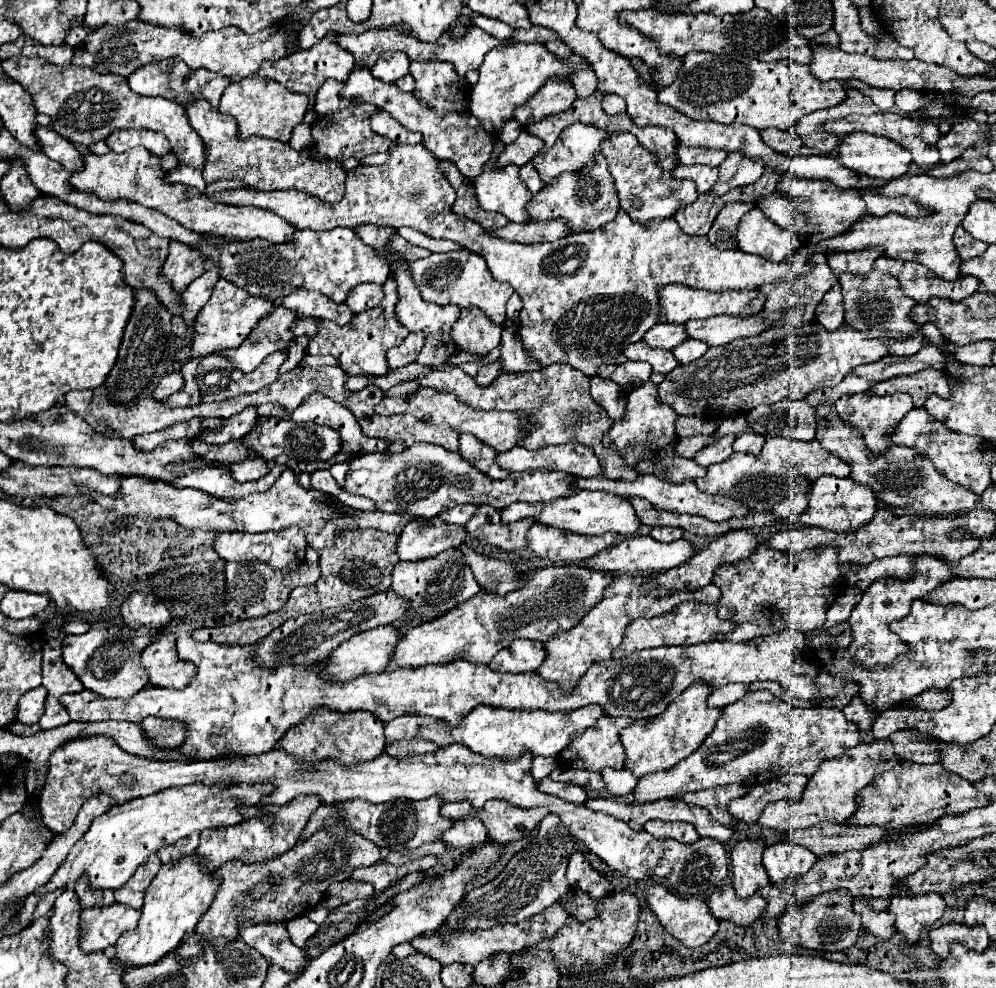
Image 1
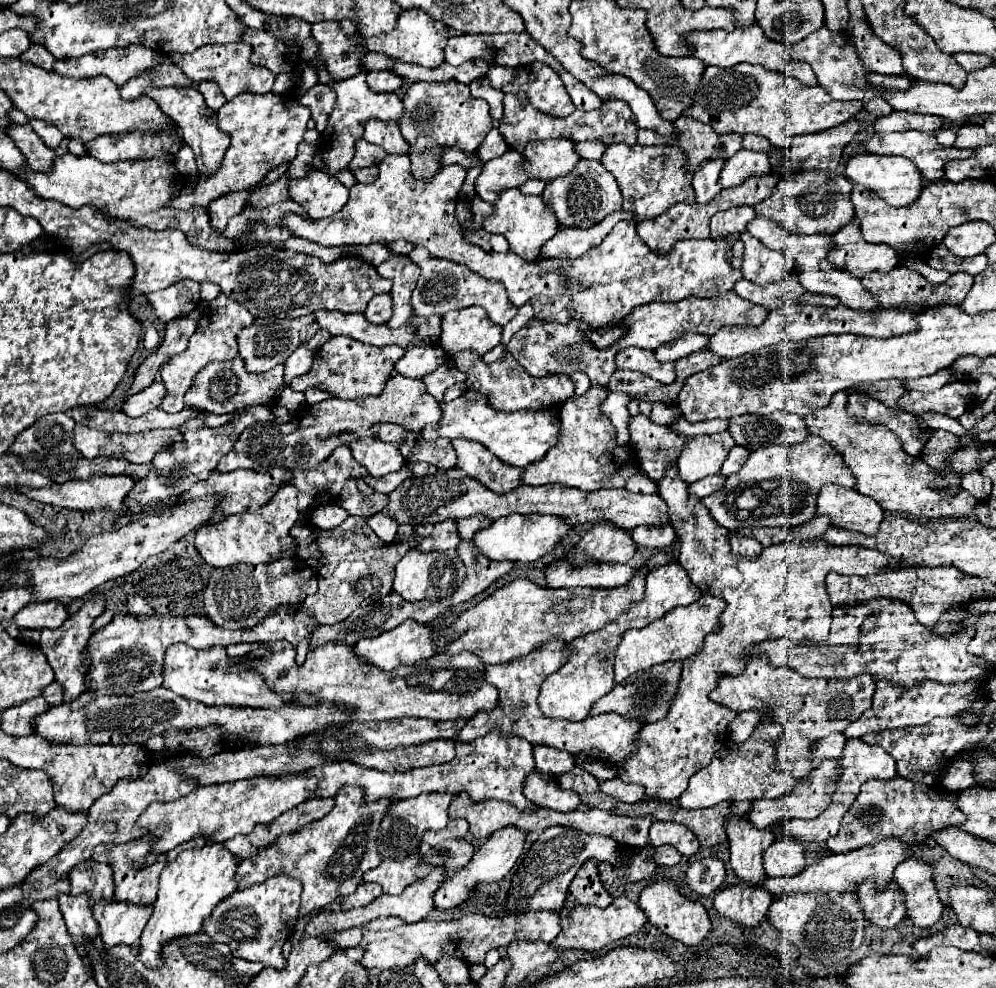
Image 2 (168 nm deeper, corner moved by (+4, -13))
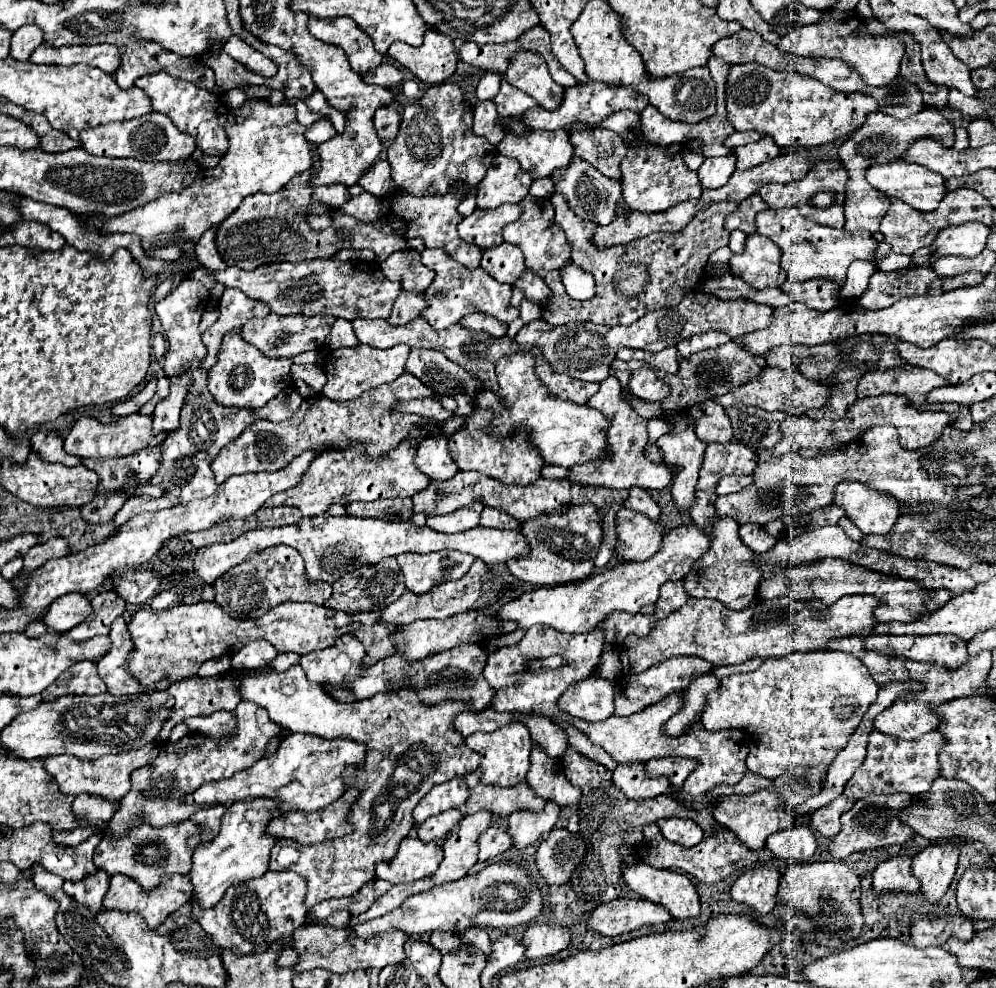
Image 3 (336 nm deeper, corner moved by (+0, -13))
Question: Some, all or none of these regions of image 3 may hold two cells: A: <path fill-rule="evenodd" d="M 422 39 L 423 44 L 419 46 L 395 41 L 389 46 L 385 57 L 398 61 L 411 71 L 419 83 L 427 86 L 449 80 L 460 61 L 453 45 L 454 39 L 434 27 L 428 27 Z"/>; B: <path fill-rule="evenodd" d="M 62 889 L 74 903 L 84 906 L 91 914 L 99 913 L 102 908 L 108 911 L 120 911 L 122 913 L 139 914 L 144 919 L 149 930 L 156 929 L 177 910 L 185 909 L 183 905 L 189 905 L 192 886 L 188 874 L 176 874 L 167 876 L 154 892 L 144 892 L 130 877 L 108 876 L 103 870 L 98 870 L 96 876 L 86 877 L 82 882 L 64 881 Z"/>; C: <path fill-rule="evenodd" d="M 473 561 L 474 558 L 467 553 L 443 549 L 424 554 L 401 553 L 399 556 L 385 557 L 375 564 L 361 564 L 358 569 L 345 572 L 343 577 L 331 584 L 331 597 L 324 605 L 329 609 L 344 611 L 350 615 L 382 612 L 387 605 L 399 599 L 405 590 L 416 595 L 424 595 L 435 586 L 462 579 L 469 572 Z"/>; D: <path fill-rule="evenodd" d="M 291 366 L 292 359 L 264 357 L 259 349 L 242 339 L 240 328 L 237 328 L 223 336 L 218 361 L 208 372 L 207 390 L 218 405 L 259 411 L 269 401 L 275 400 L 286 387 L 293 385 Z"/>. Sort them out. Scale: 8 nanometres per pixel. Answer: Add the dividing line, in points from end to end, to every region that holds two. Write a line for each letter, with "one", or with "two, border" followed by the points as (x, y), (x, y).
A: one
B: two, border (110, 876), (108, 888), (101, 901), (103, 907)
C: two, border (396, 556), (395, 558), (406, 589)
D: one

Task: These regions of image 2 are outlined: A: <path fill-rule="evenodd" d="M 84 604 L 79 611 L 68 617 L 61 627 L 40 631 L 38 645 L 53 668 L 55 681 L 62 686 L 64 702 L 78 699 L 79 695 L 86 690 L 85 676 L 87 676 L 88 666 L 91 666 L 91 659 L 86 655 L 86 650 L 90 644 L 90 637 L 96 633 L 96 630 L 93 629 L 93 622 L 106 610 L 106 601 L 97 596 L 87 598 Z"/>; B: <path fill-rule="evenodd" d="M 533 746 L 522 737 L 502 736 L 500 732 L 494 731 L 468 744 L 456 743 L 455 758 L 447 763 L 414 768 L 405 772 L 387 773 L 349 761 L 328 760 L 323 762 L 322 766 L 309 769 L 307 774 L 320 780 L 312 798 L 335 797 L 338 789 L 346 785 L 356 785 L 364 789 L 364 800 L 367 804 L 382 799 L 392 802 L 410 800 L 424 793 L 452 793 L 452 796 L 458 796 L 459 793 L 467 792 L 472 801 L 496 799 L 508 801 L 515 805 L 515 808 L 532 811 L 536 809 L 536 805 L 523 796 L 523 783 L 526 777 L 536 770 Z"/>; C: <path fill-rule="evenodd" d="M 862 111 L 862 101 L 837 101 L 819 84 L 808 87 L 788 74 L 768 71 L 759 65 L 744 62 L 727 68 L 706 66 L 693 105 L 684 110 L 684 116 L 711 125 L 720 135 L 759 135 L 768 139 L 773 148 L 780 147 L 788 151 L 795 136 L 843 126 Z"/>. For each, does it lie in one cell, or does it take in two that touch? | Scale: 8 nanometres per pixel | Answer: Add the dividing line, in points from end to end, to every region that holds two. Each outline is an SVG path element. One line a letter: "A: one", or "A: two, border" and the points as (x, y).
A: one
B: one
C: one

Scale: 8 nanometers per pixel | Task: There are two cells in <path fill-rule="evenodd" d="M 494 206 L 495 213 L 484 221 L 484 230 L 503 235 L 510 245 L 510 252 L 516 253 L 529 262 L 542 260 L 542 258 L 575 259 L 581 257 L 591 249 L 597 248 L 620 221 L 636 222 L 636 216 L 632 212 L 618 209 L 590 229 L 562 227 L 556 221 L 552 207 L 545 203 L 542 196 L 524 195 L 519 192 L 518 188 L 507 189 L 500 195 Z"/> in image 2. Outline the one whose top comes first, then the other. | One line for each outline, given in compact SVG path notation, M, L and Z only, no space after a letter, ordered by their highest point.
M518 188L507 189L494 203L495 213L484 221L484 230L489 233L503 235L510 245L510 252L516 253L529 262L542 260L541 248L548 239L557 234L560 228L552 207L542 196L524 195Z
M618 209L590 229L562 227L541 248L544 258L575 259L597 248L620 221L636 222L632 212Z

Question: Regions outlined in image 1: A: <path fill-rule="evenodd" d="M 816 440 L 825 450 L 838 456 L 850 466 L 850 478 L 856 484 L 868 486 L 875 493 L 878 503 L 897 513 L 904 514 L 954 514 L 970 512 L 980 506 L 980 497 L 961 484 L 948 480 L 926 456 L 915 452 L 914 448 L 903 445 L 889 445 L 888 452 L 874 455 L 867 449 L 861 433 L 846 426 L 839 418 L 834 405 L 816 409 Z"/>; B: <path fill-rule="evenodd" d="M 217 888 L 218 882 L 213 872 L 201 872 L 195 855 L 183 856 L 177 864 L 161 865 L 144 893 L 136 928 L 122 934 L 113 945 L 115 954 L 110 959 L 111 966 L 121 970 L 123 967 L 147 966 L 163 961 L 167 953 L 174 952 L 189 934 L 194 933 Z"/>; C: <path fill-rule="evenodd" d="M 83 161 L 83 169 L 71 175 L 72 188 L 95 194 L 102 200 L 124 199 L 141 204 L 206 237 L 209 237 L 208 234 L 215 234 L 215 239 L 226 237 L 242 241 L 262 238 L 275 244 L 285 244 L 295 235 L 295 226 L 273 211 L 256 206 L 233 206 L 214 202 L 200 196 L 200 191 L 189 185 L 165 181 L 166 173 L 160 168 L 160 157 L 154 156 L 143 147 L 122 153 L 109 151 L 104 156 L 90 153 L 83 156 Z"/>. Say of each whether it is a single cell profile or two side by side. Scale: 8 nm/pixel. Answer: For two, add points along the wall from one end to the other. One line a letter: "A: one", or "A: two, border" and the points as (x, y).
A: one
B: one
C: one

